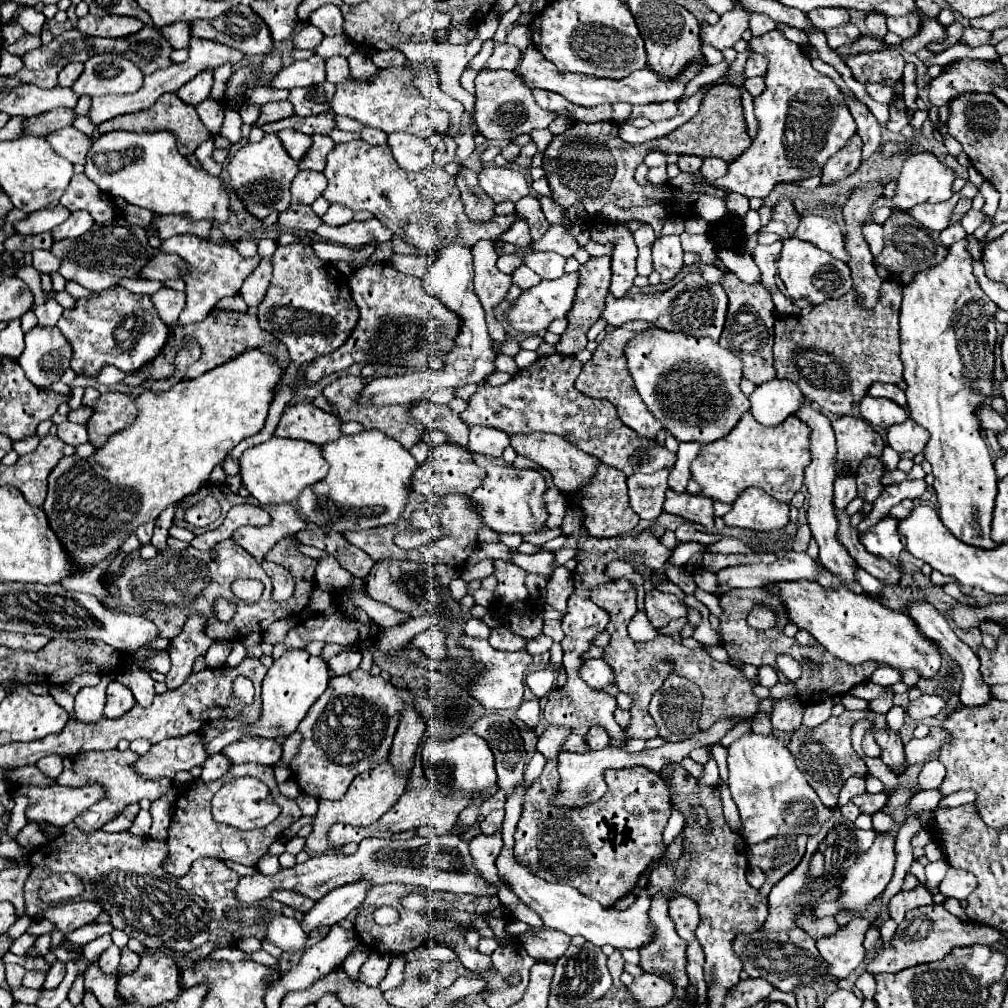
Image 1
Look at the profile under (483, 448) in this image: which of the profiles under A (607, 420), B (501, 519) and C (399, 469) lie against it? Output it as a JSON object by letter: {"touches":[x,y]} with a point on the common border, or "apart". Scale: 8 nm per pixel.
{"A":{"touches":[493,427]},"B":{"touches":[486,455]},"C":"apart"}

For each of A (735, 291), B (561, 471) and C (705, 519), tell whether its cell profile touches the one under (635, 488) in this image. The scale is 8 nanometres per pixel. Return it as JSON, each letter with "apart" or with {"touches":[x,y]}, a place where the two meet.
{"A":"apart","B":"apart","C":{"touches":[664,499]}}

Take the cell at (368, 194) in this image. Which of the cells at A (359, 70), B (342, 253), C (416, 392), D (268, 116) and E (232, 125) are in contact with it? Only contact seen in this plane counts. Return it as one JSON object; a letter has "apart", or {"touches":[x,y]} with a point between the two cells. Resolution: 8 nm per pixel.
{"A":"apart","B":"apart","C":{"touches":[446,246]},"D":"apart","E":"apart"}

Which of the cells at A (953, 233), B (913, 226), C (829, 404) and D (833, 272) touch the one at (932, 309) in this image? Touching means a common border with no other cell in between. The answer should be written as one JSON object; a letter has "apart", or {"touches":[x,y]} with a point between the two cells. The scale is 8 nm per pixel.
{"A":{"touches":[956,242]},"B":{"touches":[926,269]},"C":{"touches":[899,332]},"D":"apart"}

